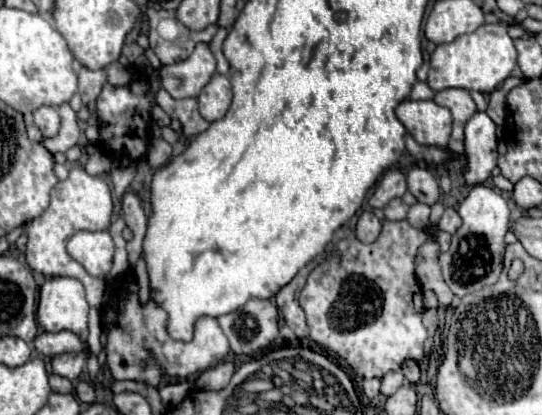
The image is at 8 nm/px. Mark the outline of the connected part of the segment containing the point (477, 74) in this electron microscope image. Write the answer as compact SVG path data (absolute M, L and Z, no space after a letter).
M485 23L469 35L461 35L451 43L441 43L431 55L431 69L427 85L437 93L449 87L461 87L467 91L493 93L513 71L517 51L513 39L507 35L505 25Z

